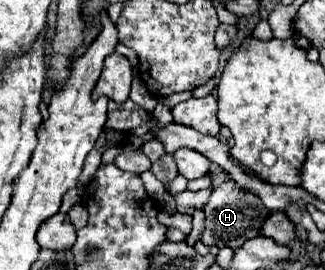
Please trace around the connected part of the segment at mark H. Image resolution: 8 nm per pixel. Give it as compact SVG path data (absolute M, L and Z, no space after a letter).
M226 180L218 188L214 188L208 204L204 206L204 212L206 212L206 230L202 234L202 242L206 246L212 244L216 244L218 248L230 246L234 250L242 246L246 240L258 236L266 218L270 216L270 210L262 204L262 200L256 194L240 188L234 180Z

